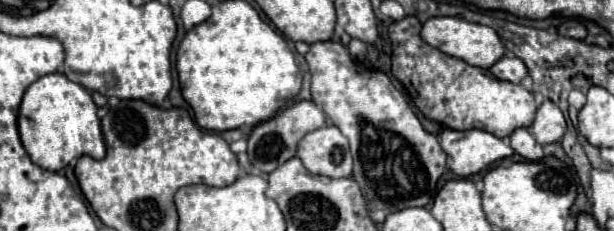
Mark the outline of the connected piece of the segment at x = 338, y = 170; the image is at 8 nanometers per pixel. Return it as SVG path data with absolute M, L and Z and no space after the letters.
M323 126L309 132L297 148L297 156L311 174L329 178L349 178L353 158L347 138L337 126Z

